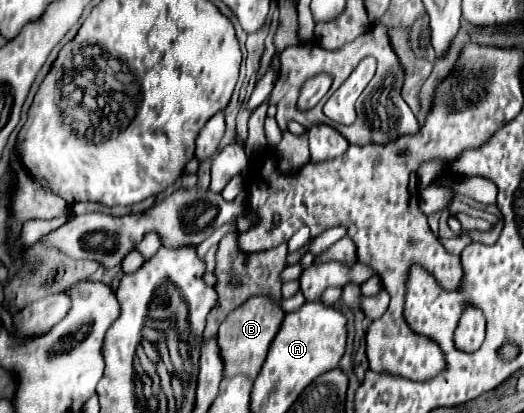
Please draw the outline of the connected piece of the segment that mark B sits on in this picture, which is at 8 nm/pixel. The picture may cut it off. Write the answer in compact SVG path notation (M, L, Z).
M252 298L244 302L244 306L238 306L220 324L218 330L218 348L220 348L220 358L224 362L224 376L246 376L254 380L264 364L268 346L282 324L282 318L284 312L280 310L280 306L268 302L268 298Z

